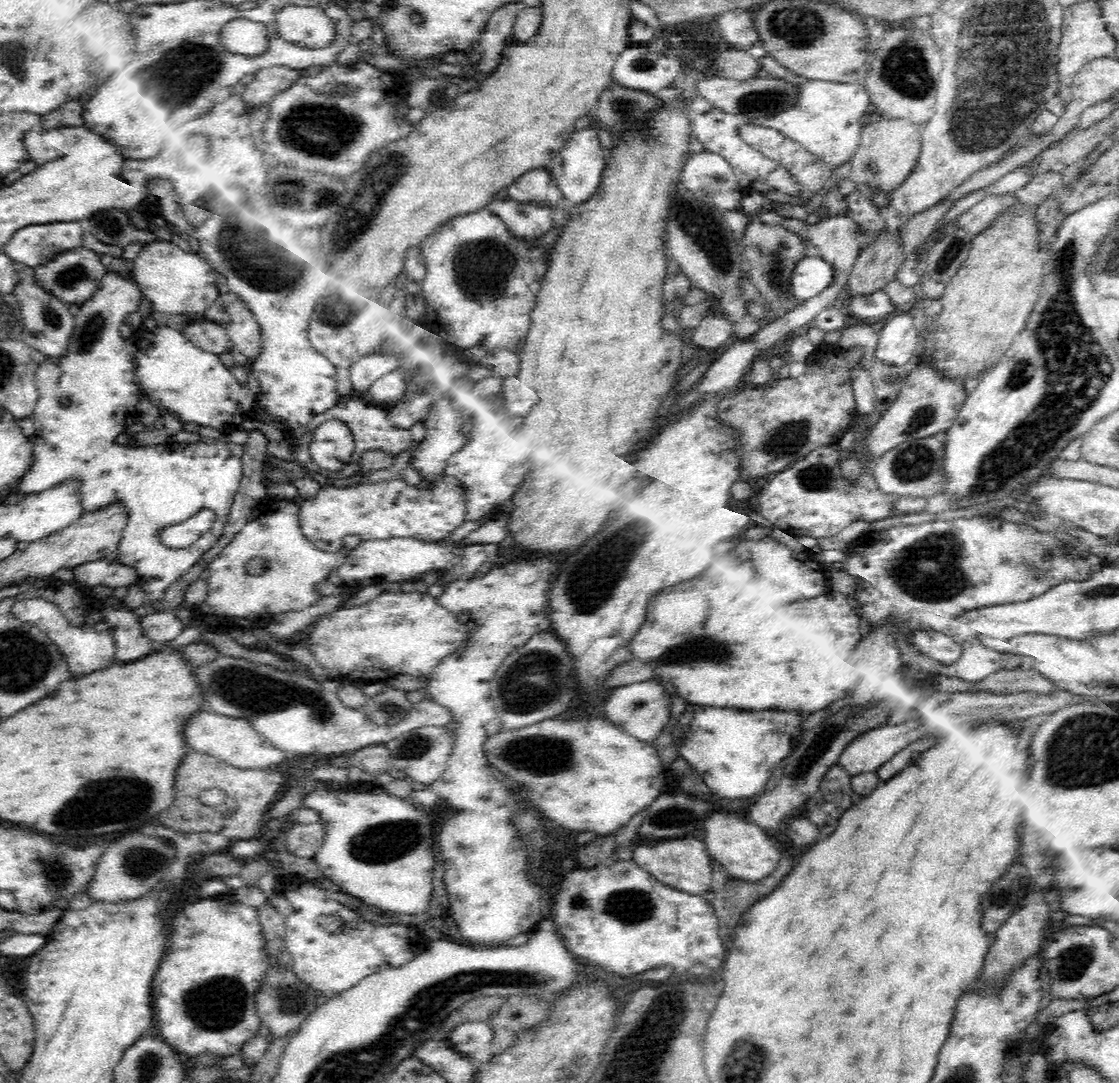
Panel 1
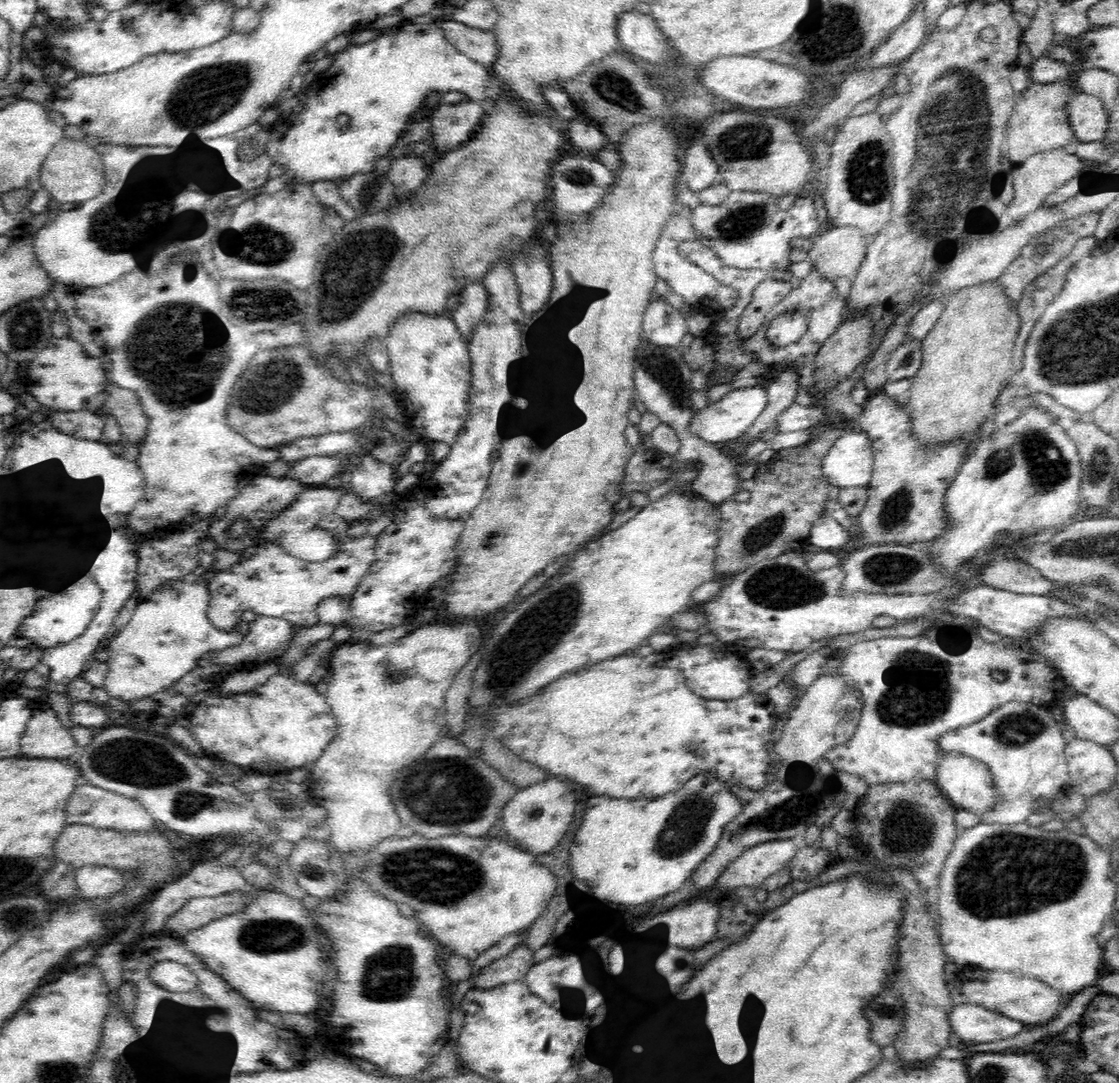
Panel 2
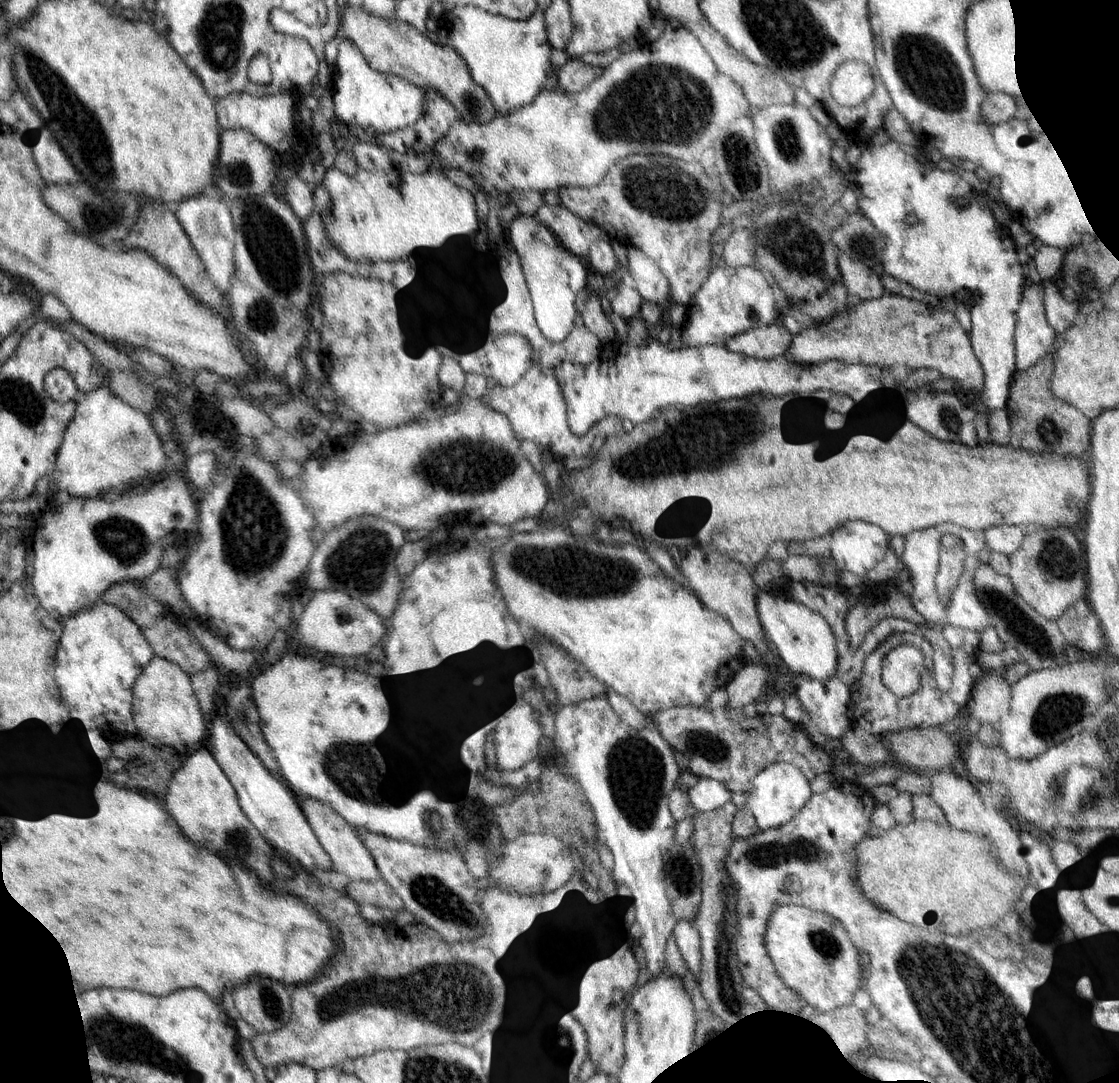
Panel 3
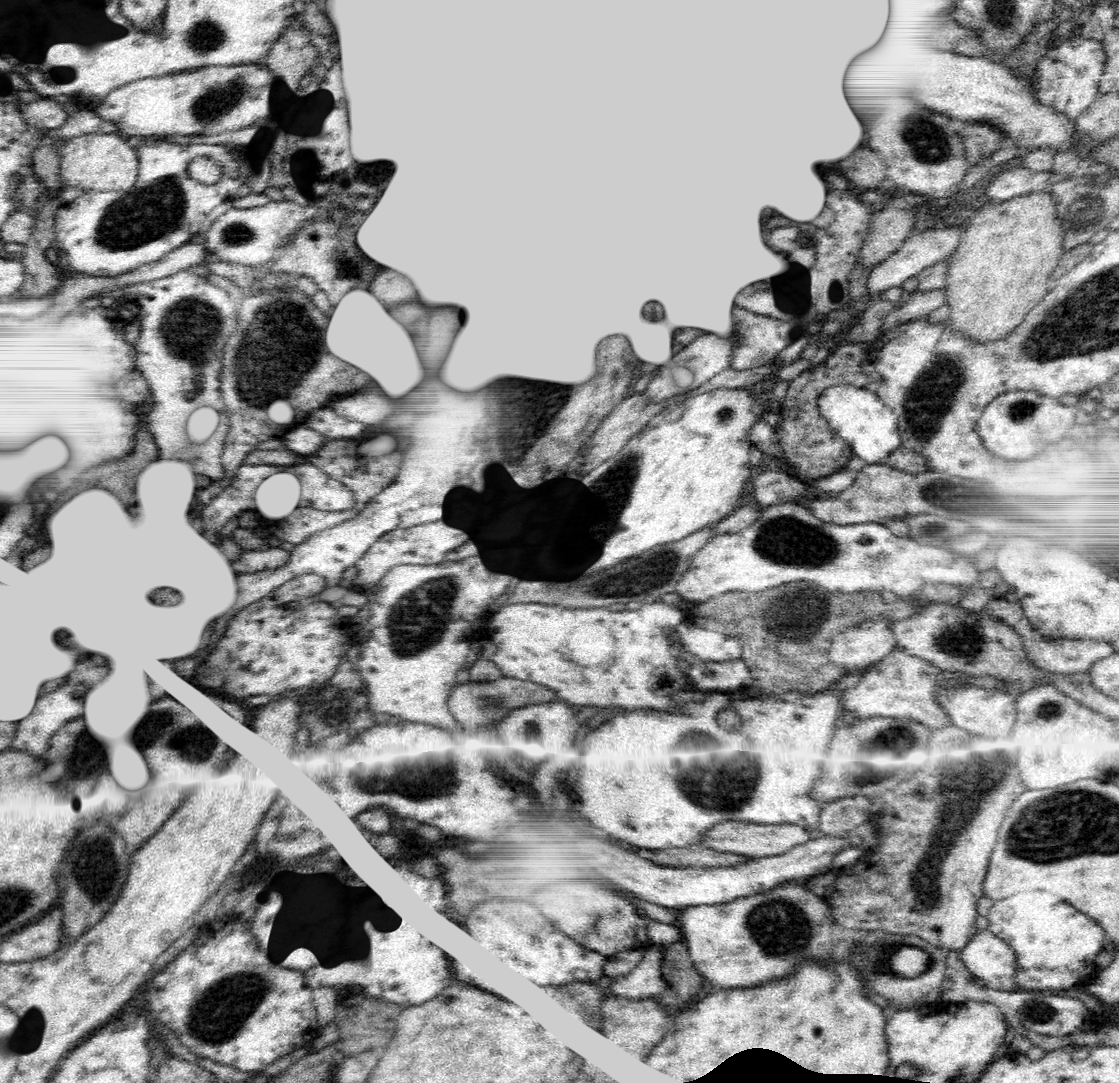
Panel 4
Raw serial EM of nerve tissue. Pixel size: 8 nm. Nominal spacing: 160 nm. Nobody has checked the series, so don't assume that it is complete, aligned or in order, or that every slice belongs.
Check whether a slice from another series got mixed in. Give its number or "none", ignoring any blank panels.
none

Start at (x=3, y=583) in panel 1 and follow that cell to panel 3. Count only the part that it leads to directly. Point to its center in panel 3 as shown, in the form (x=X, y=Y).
(x=397, y=48)

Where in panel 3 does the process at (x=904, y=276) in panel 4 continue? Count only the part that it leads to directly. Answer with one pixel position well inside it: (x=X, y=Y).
(x=962, y=805)

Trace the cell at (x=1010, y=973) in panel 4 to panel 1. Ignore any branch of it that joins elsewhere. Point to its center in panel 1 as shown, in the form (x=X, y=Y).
(x=1099, y=902)

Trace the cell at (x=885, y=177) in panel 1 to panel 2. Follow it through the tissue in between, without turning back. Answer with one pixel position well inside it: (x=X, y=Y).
(x=840, y=252)

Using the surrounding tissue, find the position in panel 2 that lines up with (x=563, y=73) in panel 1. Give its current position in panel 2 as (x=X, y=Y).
(x=505, y=172)

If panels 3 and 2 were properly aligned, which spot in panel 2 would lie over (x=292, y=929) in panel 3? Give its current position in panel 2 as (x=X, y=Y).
(x=799, y=955)

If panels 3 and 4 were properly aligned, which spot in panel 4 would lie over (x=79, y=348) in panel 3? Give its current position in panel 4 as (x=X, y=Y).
(x=200, y=946)

